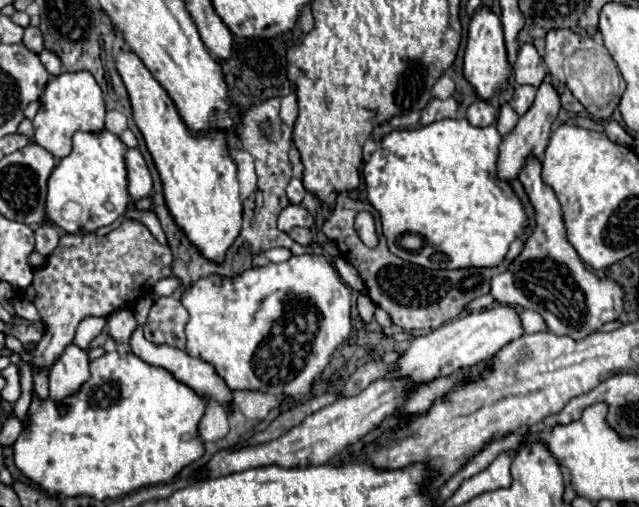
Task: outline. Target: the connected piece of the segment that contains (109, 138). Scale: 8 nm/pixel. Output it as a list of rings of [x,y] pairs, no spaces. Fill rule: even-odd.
[[[109,130],[99,134],[77,132],[73,136],[73,150],[69,156],[59,160],[51,178],[49,178],[49,194],[47,194],[47,218],[63,228],[65,232],[95,232],[101,226],[115,222],[129,204],[127,172],[125,172],[125,154],[127,146]],[[79,202],[83,212],[77,222],[63,220],[63,204]]]

